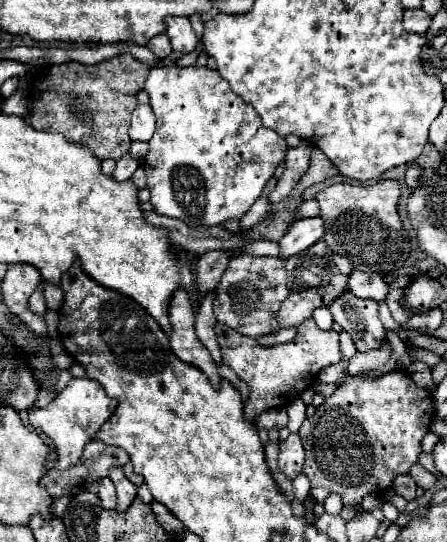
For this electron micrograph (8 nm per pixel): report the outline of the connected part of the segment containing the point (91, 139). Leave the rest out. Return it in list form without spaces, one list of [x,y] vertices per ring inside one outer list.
[[[127,53],[93,67],[69,61],[55,65],[39,81],[39,87],[31,87],[31,127],[61,133],[73,143],[87,145],[97,159],[123,157],[129,149],[129,121],[137,105],[135,95],[143,89],[149,69],[149,65]]]

